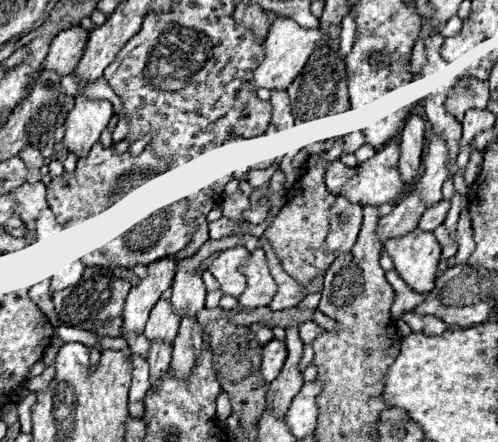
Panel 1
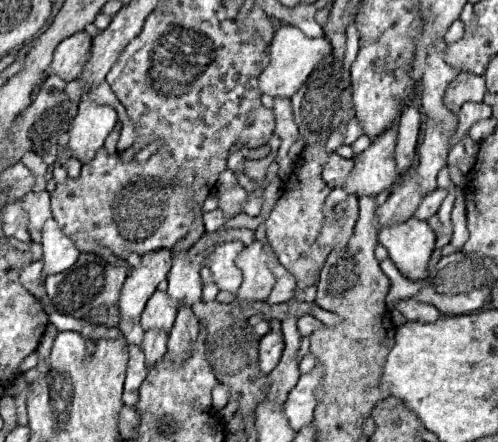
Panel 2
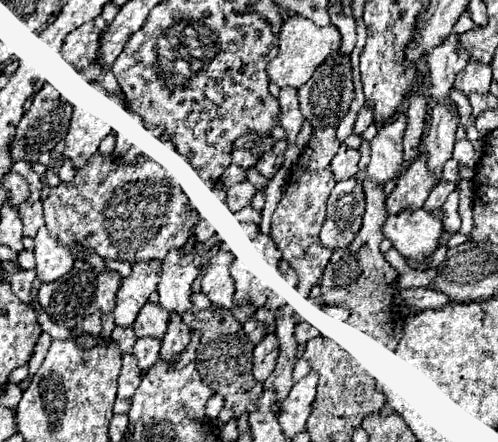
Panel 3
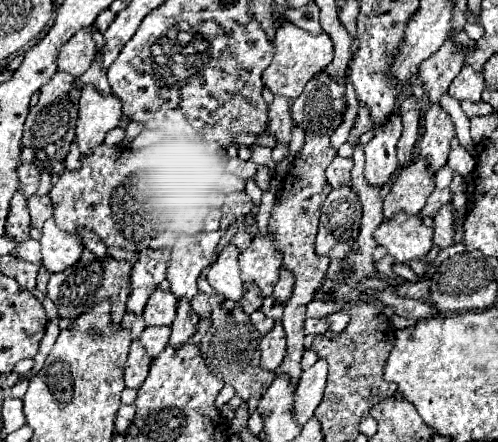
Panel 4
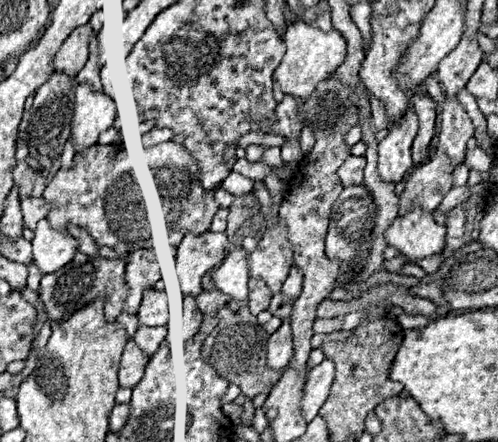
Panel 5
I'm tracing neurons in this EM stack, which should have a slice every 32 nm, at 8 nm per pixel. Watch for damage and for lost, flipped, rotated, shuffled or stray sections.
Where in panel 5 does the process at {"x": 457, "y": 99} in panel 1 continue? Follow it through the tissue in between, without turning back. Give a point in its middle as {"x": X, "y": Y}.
{"x": 485, "y": 84}

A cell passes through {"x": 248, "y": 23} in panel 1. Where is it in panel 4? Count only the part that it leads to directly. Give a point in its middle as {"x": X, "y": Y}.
{"x": 260, "y": 6}

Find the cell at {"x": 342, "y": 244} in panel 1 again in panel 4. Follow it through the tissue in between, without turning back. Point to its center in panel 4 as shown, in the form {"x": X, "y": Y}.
{"x": 339, "y": 222}

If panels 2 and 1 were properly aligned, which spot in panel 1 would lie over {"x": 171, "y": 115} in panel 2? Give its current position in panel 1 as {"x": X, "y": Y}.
{"x": 167, "y": 108}

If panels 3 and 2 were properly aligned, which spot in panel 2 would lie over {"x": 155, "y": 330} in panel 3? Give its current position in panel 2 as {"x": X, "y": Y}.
{"x": 164, "y": 319}

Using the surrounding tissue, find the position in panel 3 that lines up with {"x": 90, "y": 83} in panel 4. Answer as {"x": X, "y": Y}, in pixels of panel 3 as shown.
{"x": 96, "y": 75}

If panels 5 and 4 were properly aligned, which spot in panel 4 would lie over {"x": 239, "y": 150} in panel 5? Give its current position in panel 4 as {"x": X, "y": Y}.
{"x": 231, "y": 151}

